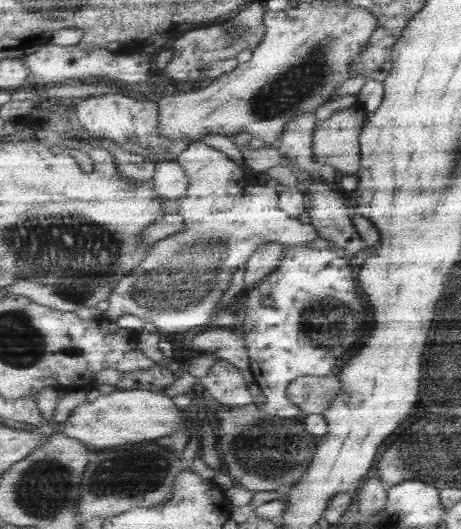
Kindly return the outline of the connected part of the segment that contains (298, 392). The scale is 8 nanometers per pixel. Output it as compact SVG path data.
M303 377L289 387L289 397L295 405L301 407L297 415L299 421L305 421L309 415L323 415L341 393L341 379L331 377Z

